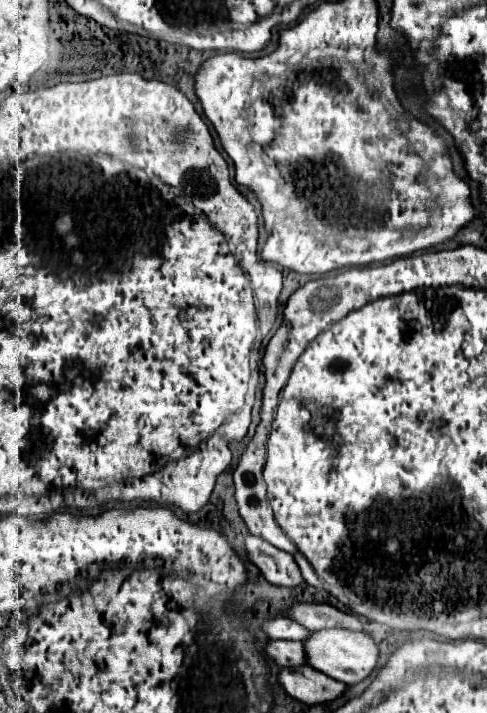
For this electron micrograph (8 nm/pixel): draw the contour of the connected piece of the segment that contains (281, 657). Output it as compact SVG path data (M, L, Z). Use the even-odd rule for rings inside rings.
M267 640L265 642L267 656L277 666L301 666L305 664L305 654L301 648L301 642L295 640Z

